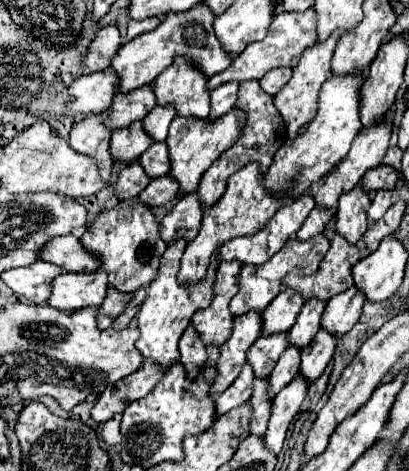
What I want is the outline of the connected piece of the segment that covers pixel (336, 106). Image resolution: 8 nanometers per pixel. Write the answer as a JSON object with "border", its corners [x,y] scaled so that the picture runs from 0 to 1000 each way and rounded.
{"border":[[[812,159],[782,189],[778,202],[778,240],[758,257],[753,278],[714,295],[704,308],[689,308],[670,346],[650,367],[650,397],[665,410],[733,418],[763,384],[778,384],[797,367],[807,367],[856,321],[861,299],[885,274],[880,253],[880,185],[890,176],[890,159]]]}

